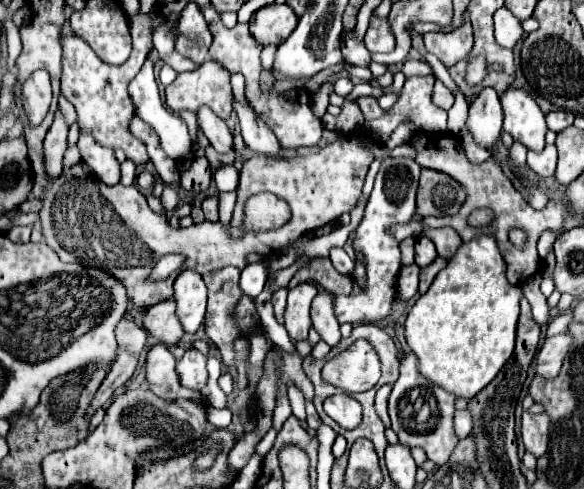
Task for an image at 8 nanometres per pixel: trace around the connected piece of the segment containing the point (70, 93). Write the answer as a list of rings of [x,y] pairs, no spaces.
[[[63,36],[63,76],[61,76],[61,92],[75,106],[77,122],[81,130],[91,132],[103,146],[123,148],[127,158],[135,164],[145,164],[149,160],[147,150],[141,140],[129,134],[127,126],[133,118],[133,102],[127,94],[127,84],[141,70],[145,56],[131,54],[131,58],[121,64],[105,64],[99,60],[89,45],[78,36]]]

